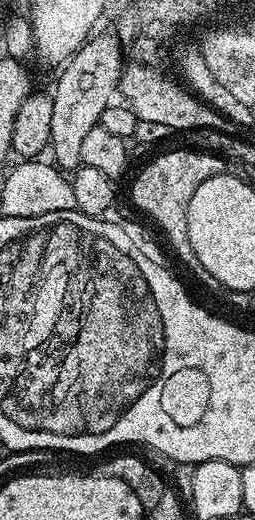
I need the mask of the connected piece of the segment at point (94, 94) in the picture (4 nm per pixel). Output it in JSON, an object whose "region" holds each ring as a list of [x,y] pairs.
{"region":[[[92,35],[86,44],[80,46],[62,65],[63,73],[55,84],[55,92],[50,93],[53,102],[53,126],[51,127],[50,155],[55,155],[54,163],[63,170],[80,167],[81,145],[89,130],[99,127],[103,111],[116,99],[119,79],[125,67],[123,52],[111,36]]]}

